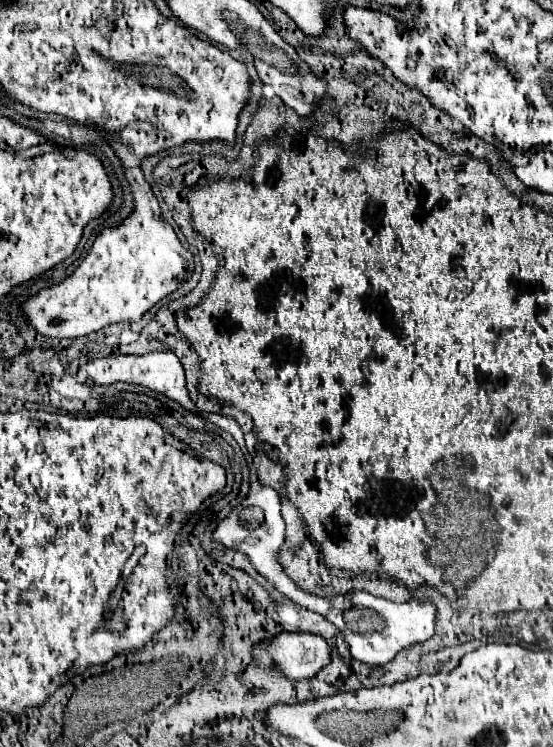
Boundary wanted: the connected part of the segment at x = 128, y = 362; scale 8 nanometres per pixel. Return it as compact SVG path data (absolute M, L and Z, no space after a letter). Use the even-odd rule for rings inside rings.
M164 351L164 353L148 353L148 355L118 355L118 357L102 357L102 359L92 359L84 365L84 371L94 385L112 385L118 381L124 383L134 383L134 385L144 385L152 391L164 393L168 399L180 403L184 409L194 411L194 403L190 401L186 393L186 379L184 379L184 369L174 357L174 353Z

